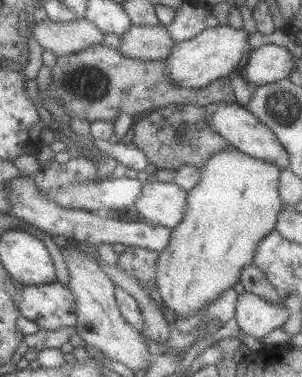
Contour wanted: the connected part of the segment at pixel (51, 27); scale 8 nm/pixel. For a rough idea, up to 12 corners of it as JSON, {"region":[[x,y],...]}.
{"region":[[47,18],[32,31],[58,56],[104,44],[108,33],[88,18]]}

